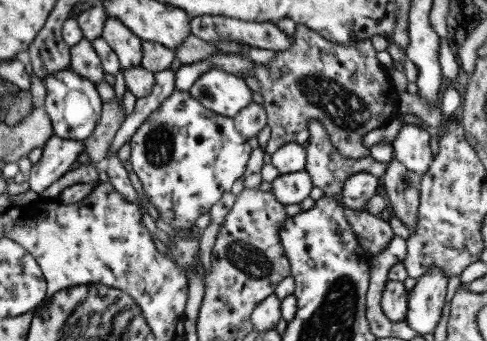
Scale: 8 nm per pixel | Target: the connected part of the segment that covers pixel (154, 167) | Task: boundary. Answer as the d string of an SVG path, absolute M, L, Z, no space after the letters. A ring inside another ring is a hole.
M187 90L173 92L150 113L132 135L130 165L142 184L144 193L158 216L171 228L190 229L198 217L208 213L222 193L230 192L231 186L243 175L251 152L247 140L234 129L233 118L207 110L189 95Z

